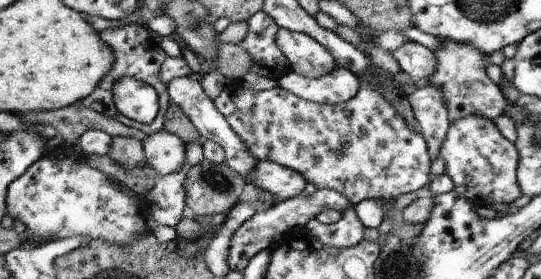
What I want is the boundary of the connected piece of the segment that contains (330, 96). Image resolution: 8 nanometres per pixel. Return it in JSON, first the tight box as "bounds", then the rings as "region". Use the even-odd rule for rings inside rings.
{"bounds":[277,67,360,104],"region":[[[335,67],[326,75],[314,79],[287,72],[277,80],[278,86],[299,96],[299,98],[321,104],[347,102],[359,90],[360,80],[356,74],[343,67]]]}

